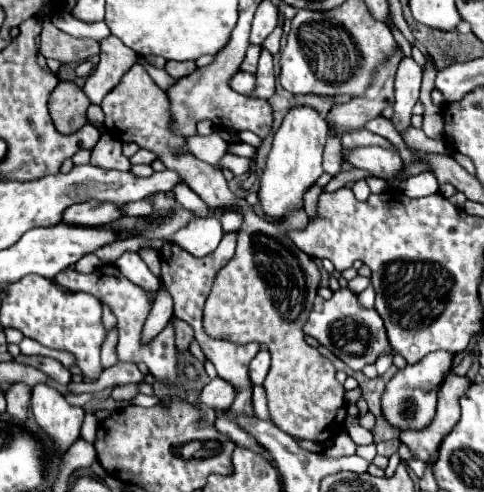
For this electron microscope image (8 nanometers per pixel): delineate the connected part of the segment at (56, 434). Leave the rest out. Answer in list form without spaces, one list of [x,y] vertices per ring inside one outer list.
[[[46,384],[34,386],[30,408],[38,426],[52,440],[52,450],[56,454],[66,454],[80,436],[84,410],[70,406],[58,390]]]

